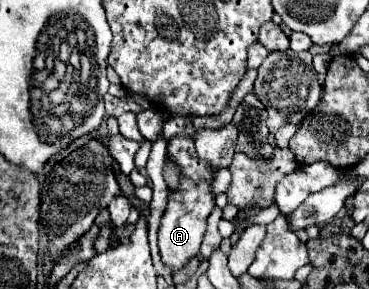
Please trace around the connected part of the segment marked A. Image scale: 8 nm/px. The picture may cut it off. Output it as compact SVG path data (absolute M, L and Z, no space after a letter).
M175 135L167 141L167 161L179 167L181 181L175 191L169 191L167 207L161 215L157 237L159 237L159 253L163 265L169 271L179 271L189 257L195 257L199 253L203 233L207 227L207 217L215 207L215 193L211 187L215 171L207 161L203 161L197 155L193 137L185 137L185 135Z

